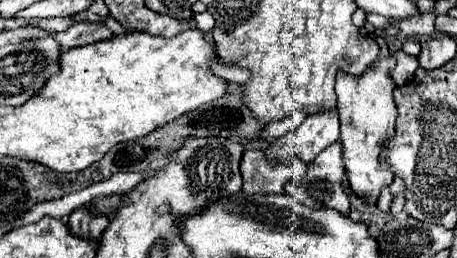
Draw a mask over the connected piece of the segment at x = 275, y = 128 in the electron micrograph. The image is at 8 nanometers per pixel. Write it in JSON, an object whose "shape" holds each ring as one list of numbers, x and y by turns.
{"shape":[[296,111,296,113,292,113,290,117,286,117,286,119,282,119,282,121,268,123,268,125,264,127,264,137,266,137,266,139,278,139,278,137,286,135,288,131,296,129,296,127,304,121,304,117,306,117,304,111]]}

